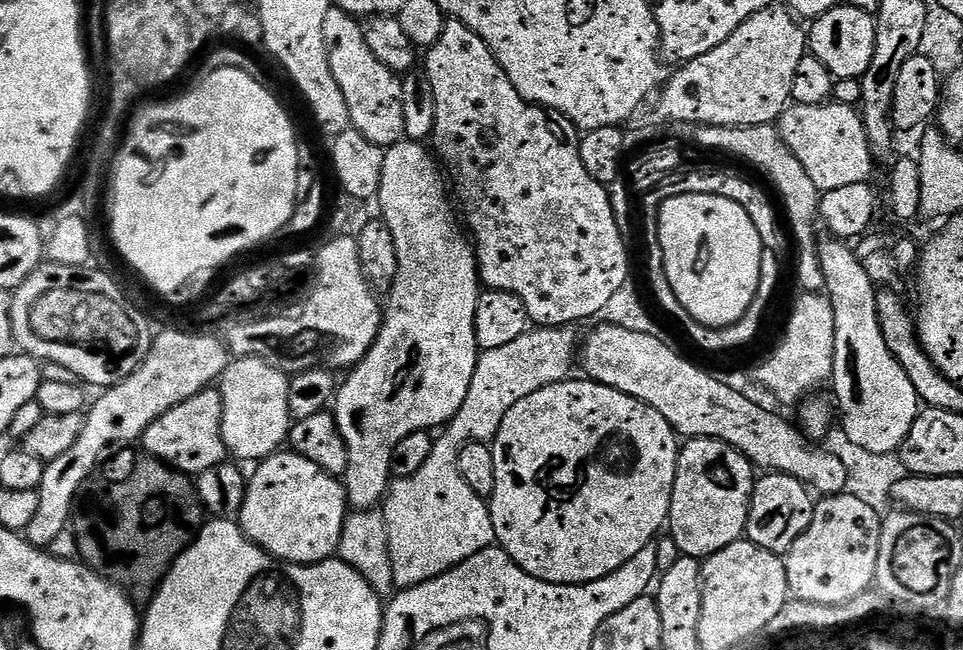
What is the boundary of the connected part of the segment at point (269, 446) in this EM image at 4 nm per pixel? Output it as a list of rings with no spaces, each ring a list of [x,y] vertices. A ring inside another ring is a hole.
[[[242,356],[229,363],[218,381],[222,398],[222,442],[229,457],[259,462],[285,447],[294,423],[288,405],[288,382],[289,377],[279,368],[253,356]]]

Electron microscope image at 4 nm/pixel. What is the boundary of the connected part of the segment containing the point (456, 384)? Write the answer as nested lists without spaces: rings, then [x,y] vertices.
[[[401,142],[384,152],[378,193],[379,215],[384,224],[390,226],[390,234],[394,234],[398,274],[394,278],[394,286],[386,293],[376,341],[359,364],[345,375],[348,377],[342,380],[334,397],[334,415],[348,451],[348,465],[342,483],[349,505],[356,510],[372,510],[383,501],[392,476],[394,446],[398,446],[402,438],[415,432],[439,429],[453,420],[458,410],[462,410],[478,359],[474,310],[478,306],[482,285],[480,273],[476,271],[476,254],[469,237],[462,228],[460,233],[456,225],[445,177],[433,153],[424,147],[420,142]]]

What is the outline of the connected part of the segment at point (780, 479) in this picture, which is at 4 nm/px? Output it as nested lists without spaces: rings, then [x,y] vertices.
[[[781,472],[761,475],[752,491],[746,539],[783,557],[790,546],[794,546],[794,542],[806,534],[806,526],[810,526],[810,518],[814,518],[815,509],[813,493],[798,478]]]

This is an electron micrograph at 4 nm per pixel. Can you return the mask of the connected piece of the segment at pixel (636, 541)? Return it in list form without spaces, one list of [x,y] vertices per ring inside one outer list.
[[[569,378],[546,386],[542,390],[534,390],[534,394],[526,394],[502,418],[502,426],[498,426],[498,434],[490,441],[494,454],[494,490],[487,501],[490,518],[494,522],[496,544],[503,548],[506,554],[526,574],[551,584],[585,584],[598,578],[606,578],[606,574],[614,574],[618,566],[626,566],[642,546],[653,543],[661,535],[662,529],[668,523],[670,498],[676,473],[676,457],[678,455],[678,434],[650,406],[638,402],[638,398],[630,398],[630,394],[622,394],[610,386],[602,386],[587,378]]]

